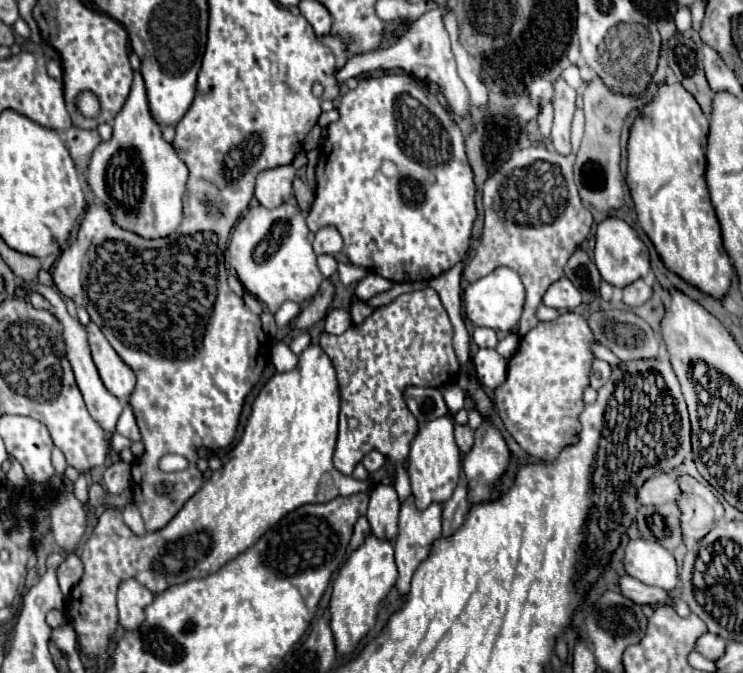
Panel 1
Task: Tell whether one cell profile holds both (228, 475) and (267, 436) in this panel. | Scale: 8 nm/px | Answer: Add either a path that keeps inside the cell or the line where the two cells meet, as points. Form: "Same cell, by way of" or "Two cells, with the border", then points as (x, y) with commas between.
Same cell, by way of (230, 475), (247, 460)

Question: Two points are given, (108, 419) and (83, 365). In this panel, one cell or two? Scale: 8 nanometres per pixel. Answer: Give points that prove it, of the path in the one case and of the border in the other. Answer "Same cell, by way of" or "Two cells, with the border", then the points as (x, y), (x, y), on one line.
Same cell, by way of (97, 391)

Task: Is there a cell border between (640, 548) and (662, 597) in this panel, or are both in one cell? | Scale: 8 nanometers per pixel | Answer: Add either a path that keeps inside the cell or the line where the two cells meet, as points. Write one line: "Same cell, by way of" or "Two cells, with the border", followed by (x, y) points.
Two cells, with the border (623, 572), (636, 578), (639, 582), (643, 582), (643, 584), (663, 588), (667, 592)

